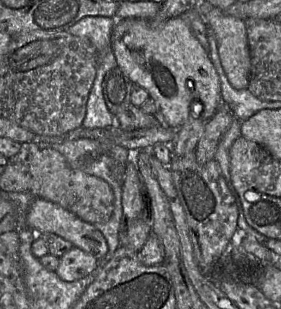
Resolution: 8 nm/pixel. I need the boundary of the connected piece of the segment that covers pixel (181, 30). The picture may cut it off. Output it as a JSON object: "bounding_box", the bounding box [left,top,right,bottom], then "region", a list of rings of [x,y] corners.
{"bounding_box":[111,16,222,128],"region":[[[181,16],[171,18],[165,22],[157,22],[152,19],[140,19],[140,18],[124,18],[121,20],[117,20],[113,27],[111,42],[114,55],[117,60],[117,66],[119,66],[122,69],[122,71],[134,83],[137,83],[138,85],[146,89],[150,95],[150,98],[152,98],[155,101],[158,110],[156,111],[154,116],[157,118],[159,123],[165,124],[166,126],[171,128],[180,128],[191,118],[201,118],[203,120],[209,120],[215,114],[218,107],[222,103],[221,83],[216,68],[213,65],[206,50],[203,48],[198,39],[195,37],[188,23]]]}

